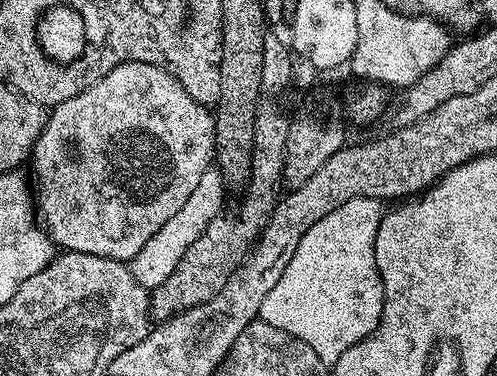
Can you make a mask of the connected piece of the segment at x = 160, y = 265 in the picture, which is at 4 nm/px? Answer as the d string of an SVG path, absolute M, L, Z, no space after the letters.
M211 166L198 180L192 181L187 202L183 202L182 208L175 213L175 218L163 222L163 230L159 230L159 234L155 234L155 238L151 238L151 242L147 242L147 246L143 246L143 250L139 250L139 254L128 261L131 274L135 274L135 282L139 282L139 286L151 290L171 278L183 254L187 254L187 246L191 246L191 242L201 236L202 227L209 224L211 218L223 211L225 195L227 189L216 166Z

